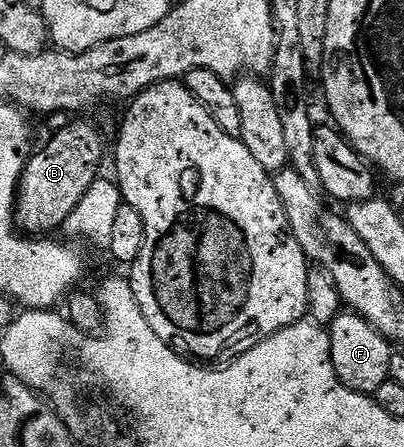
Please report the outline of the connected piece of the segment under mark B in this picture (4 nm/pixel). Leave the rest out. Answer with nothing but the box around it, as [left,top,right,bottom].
[16,120,108,234]

